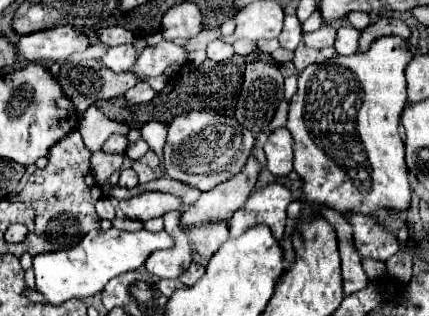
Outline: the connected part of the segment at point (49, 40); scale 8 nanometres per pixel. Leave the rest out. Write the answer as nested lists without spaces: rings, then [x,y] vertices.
[[[58,25],[40,33],[24,35],[16,43],[18,61],[38,63],[38,61],[66,61],[72,53],[84,51],[88,47],[88,37],[74,27]]]

